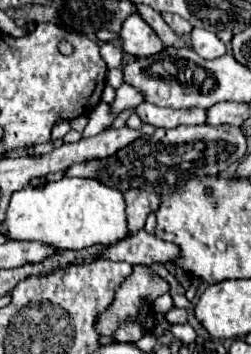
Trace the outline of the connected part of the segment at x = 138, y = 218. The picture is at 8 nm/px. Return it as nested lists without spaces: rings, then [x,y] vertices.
[[[126,190],[124,200],[126,200],[126,214],[128,214],[128,230],[130,230],[128,236],[134,236],[138,230],[144,228],[146,216],[158,210],[160,196],[148,194],[144,190]]]

